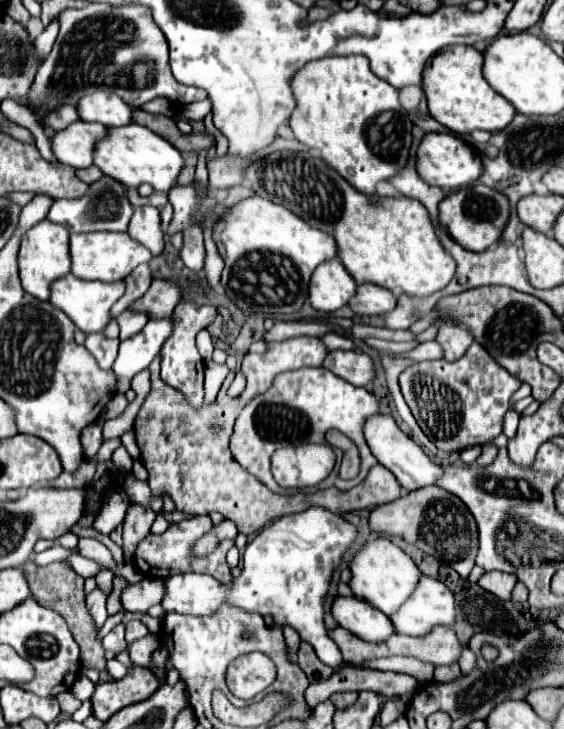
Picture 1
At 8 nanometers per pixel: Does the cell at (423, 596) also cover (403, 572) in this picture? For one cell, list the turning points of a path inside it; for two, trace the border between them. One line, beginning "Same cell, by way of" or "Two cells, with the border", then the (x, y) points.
Two cells, with the border (390, 618), (397, 614), (399, 608), (414, 594), (415, 588), (418, 586), (418, 583), (420, 582), (420, 579), (422, 578), (424, 572)

